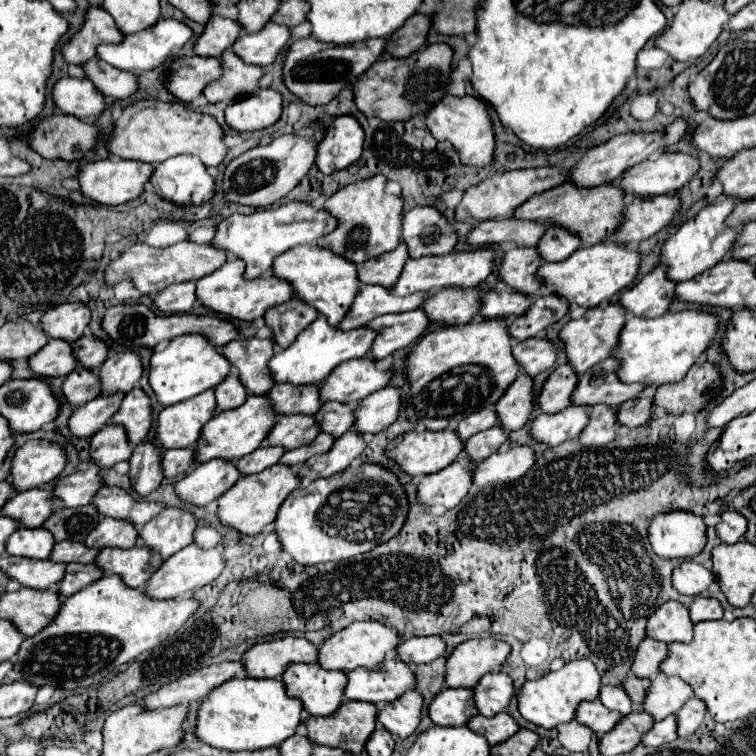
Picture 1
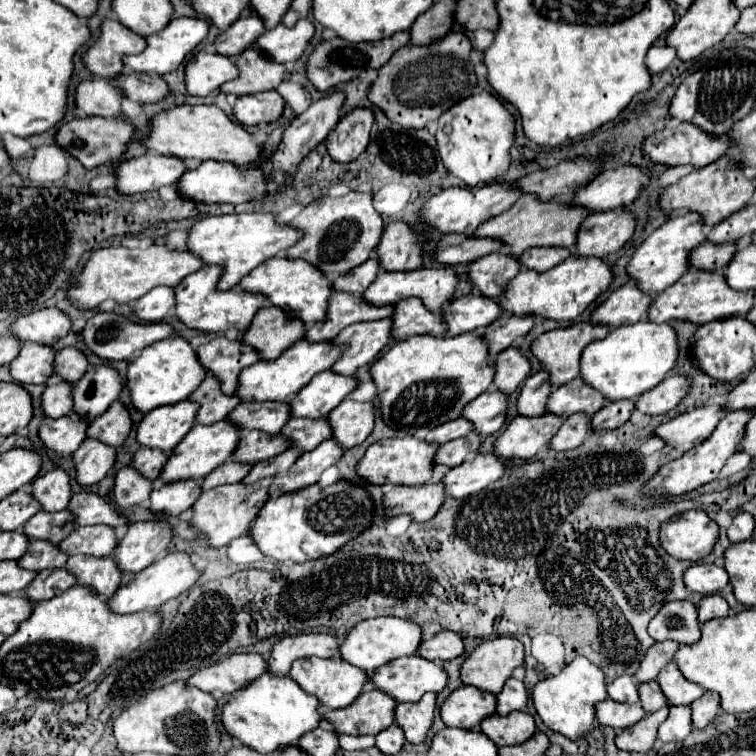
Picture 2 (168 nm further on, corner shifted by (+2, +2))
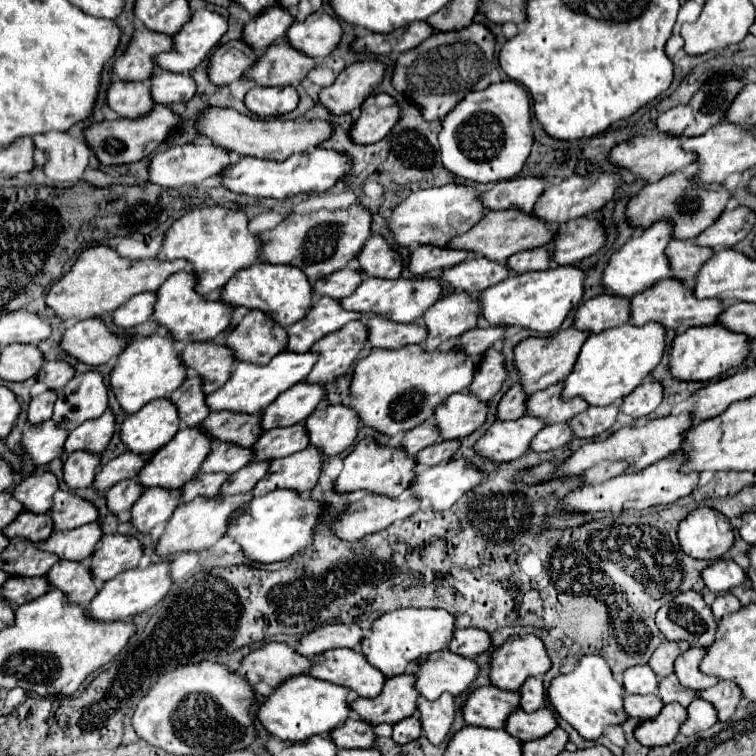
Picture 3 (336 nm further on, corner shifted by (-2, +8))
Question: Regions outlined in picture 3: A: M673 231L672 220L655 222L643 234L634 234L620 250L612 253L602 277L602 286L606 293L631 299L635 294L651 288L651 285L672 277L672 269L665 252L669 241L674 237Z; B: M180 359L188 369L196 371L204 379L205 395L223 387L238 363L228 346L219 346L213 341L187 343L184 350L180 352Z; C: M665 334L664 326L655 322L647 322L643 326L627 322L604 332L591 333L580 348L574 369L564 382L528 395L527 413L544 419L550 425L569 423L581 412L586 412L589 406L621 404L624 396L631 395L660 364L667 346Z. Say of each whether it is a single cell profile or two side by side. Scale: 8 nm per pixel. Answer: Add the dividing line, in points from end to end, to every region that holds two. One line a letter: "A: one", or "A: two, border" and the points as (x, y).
A: one
B: one
C: two, border (564, 382), (560, 393), (564, 398), (579, 397), (589, 405)

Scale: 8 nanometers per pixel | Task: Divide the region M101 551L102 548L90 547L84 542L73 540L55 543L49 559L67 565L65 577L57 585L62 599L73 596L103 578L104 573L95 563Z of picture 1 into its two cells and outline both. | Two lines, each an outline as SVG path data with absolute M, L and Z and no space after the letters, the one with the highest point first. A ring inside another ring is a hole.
M65 540L55 543L49 559L66 565L70 563L91 564L95 563L101 551L102 548L90 547L84 542Z
M70 563L67 565L65 577L58 582L57 589L62 599L69 598L103 576L104 573L101 568L97 567L97 563Z

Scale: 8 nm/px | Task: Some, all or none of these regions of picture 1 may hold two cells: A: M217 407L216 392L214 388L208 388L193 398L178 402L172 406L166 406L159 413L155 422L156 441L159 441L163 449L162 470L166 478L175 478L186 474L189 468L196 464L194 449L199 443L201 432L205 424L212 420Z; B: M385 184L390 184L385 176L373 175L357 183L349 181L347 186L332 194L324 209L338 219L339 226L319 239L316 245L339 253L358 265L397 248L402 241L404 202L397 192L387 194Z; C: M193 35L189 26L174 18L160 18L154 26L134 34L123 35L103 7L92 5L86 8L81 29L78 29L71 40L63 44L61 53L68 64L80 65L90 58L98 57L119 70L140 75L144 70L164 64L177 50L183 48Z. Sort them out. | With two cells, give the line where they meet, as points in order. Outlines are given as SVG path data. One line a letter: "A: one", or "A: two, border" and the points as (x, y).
A: two, border (194, 448), (173, 447), (163, 450)
B: one
C: two, border (124, 35), (118, 42), (101, 43), (95, 49), (96, 56)

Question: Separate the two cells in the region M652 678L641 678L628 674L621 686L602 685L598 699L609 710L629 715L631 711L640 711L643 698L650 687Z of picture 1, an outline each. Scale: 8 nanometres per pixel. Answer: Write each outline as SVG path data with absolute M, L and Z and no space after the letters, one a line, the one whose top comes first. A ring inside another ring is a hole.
M628 674L623 680L621 687L625 689L625 693L629 696L631 703L633 703L634 711L640 711L643 698L650 687L652 678L641 678Z
M602 685L599 689L598 699L603 706L622 715L629 715L631 711L634 711L633 703L621 686Z

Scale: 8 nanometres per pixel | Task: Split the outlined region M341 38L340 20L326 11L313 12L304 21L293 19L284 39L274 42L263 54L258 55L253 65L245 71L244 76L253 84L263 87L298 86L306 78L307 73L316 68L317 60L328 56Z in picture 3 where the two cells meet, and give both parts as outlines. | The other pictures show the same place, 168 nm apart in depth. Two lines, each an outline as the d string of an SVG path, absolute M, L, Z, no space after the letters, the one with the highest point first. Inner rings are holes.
M316 11L304 21L293 19L284 39L303 55L322 59L336 48L342 38L340 20L326 11Z
M280 39L258 55L244 76L263 87L298 86L316 66L317 60L293 48L287 39Z

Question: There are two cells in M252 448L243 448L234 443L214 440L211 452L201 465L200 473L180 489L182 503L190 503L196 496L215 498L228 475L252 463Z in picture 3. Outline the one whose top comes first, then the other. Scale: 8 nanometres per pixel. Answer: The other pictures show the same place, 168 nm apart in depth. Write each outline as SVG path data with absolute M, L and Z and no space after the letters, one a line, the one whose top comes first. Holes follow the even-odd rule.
M214 440L211 452L201 465L200 473L223 472L226 475L234 474L247 464L252 463L252 448L243 448L234 443L223 440Z
M223 472L198 473L191 481L180 489L182 503L190 503L196 496L215 498L220 495L220 489L228 475Z

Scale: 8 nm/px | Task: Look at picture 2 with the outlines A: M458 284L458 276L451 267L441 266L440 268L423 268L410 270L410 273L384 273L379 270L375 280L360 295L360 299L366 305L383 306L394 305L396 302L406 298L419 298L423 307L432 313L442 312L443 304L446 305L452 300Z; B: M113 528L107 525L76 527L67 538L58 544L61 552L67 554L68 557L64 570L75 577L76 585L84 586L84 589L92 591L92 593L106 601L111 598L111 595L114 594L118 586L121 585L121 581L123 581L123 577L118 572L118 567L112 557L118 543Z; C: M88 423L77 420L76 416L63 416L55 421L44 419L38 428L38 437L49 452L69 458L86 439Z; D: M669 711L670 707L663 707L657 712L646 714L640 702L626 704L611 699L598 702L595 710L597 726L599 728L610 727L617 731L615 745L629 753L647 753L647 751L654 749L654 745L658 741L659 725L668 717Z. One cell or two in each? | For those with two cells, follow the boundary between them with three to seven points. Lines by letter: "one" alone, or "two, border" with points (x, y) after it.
A: one
B: two, border (68, 557), (78, 553), (95, 557), (111, 557)
C: one
D: two, border (646, 715), (632, 725), (624, 727), (617, 732)

